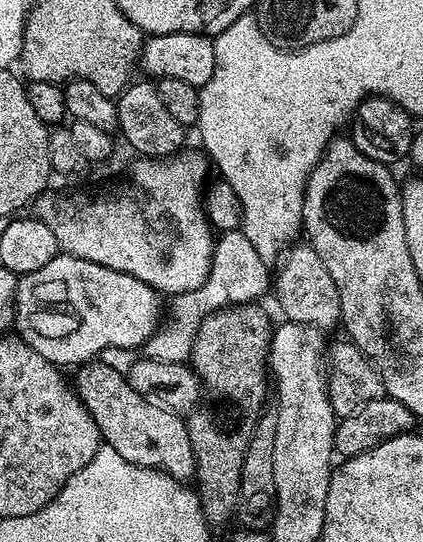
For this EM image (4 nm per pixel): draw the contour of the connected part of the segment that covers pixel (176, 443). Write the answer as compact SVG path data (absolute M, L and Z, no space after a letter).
M92 360L78 367L77 374L79 374L78 398L89 412L89 416L93 416L99 429L99 437L106 445L121 452L121 456L125 456L125 460L138 466L147 466L151 470L161 470L171 478L188 480L187 478L196 477L197 463L191 443L191 431L188 423L186 421L183 423L184 419L180 415L149 404L149 400L145 400L145 396L141 396L127 383L126 373L122 369L114 370L113 367L106 366L103 360Z

